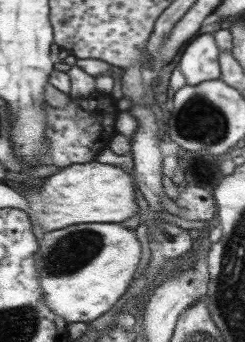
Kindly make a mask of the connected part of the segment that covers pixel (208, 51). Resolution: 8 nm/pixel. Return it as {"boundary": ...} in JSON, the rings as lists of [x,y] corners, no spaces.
{"boundary":[[[212,33],[202,34],[189,41],[177,65],[185,75],[186,85],[220,78],[219,53],[220,49],[216,47]]]}

